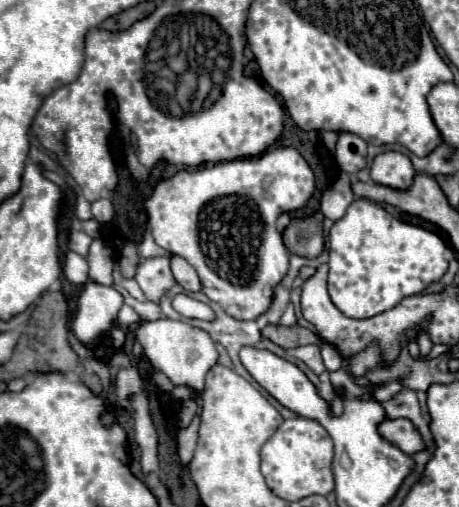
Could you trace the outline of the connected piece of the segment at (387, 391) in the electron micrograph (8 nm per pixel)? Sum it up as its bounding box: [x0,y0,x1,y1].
[373,380,402,403]

